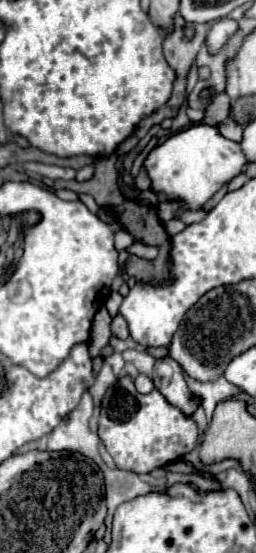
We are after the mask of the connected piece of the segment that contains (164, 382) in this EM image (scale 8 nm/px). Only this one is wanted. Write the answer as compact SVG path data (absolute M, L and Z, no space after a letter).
M165 356L157 360L151 378L155 388L167 398L167 402L177 406L185 416L193 416L193 412L201 404L201 398L189 390L183 370L173 358Z

